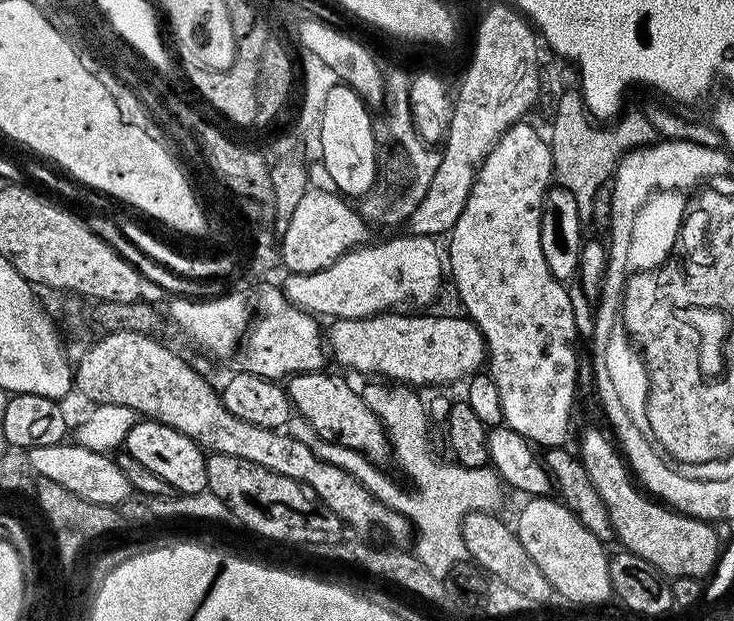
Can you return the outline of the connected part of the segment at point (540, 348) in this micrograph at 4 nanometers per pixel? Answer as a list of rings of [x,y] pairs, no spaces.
[[[527,122],[512,124],[498,138],[492,149],[486,154],[484,161],[480,163],[480,168],[476,172],[476,180],[473,188],[469,192],[465,209],[459,215],[455,225],[453,225],[446,244],[446,268],[450,273],[450,280],[456,283],[456,292],[460,295],[460,300],[464,303],[463,311],[468,319],[474,321],[478,330],[484,335],[484,347],[486,349],[486,368],[494,378],[494,386],[498,386],[498,394],[502,397],[502,414],[504,424],[514,429],[522,438],[526,438],[529,444],[540,450],[558,448],[569,443],[568,427],[572,424],[572,403],[576,400],[576,331],[574,320],[574,309],[570,304],[568,289],[561,281],[550,274],[550,266],[546,266],[546,257],[542,254],[542,202],[544,195],[548,193],[550,185],[553,183],[552,174],[552,149],[549,141],[544,140],[531,128]]]

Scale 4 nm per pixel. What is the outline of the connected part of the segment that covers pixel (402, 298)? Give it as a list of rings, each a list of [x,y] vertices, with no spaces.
[[[403,234],[385,244],[369,243],[341,255],[333,265],[316,273],[291,273],[282,284],[282,291],[288,301],[315,314],[317,317],[357,320],[363,316],[374,316],[381,312],[399,309],[400,304],[428,304],[440,292],[440,279],[445,279],[446,268],[442,263],[442,248],[430,236]]]

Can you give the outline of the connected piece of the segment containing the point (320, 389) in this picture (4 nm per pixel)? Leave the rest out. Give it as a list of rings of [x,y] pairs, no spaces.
[[[328,371],[299,372],[297,376],[287,377],[288,397],[292,403],[295,415],[305,419],[326,443],[340,444],[342,447],[348,447],[350,450],[360,452],[375,465],[386,465],[387,460],[389,462],[390,457],[393,455],[393,446],[382,420],[368,408],[359,391],[356,390],[355,392],[342,377],[335,376],[334,373]]]

